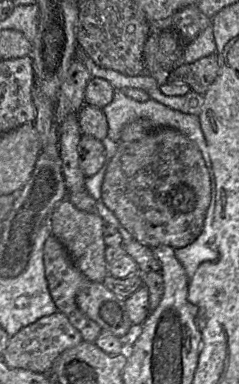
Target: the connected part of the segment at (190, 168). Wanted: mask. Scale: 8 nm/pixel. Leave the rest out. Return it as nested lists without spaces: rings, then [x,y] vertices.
[[[161,127],[132,142],[118,142],[101,187],[101,198],[132,238],[150,248],[166,245],[179,249],[193,243],[203,231],[211,201],[211,180],[197,144],[185,134]]]

